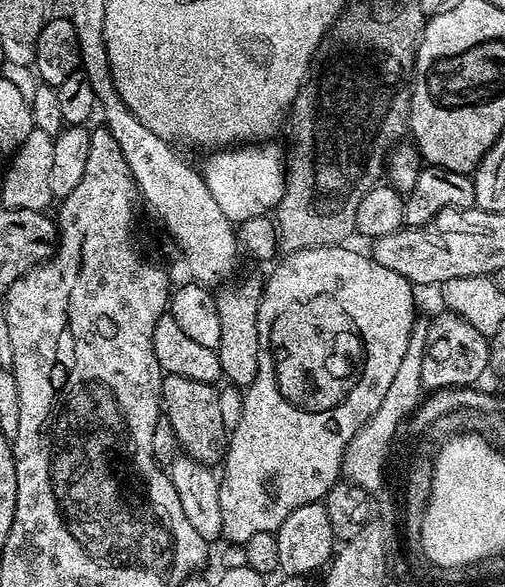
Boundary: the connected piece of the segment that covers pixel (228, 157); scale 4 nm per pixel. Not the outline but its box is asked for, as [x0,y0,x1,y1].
[200,144,286,223]

